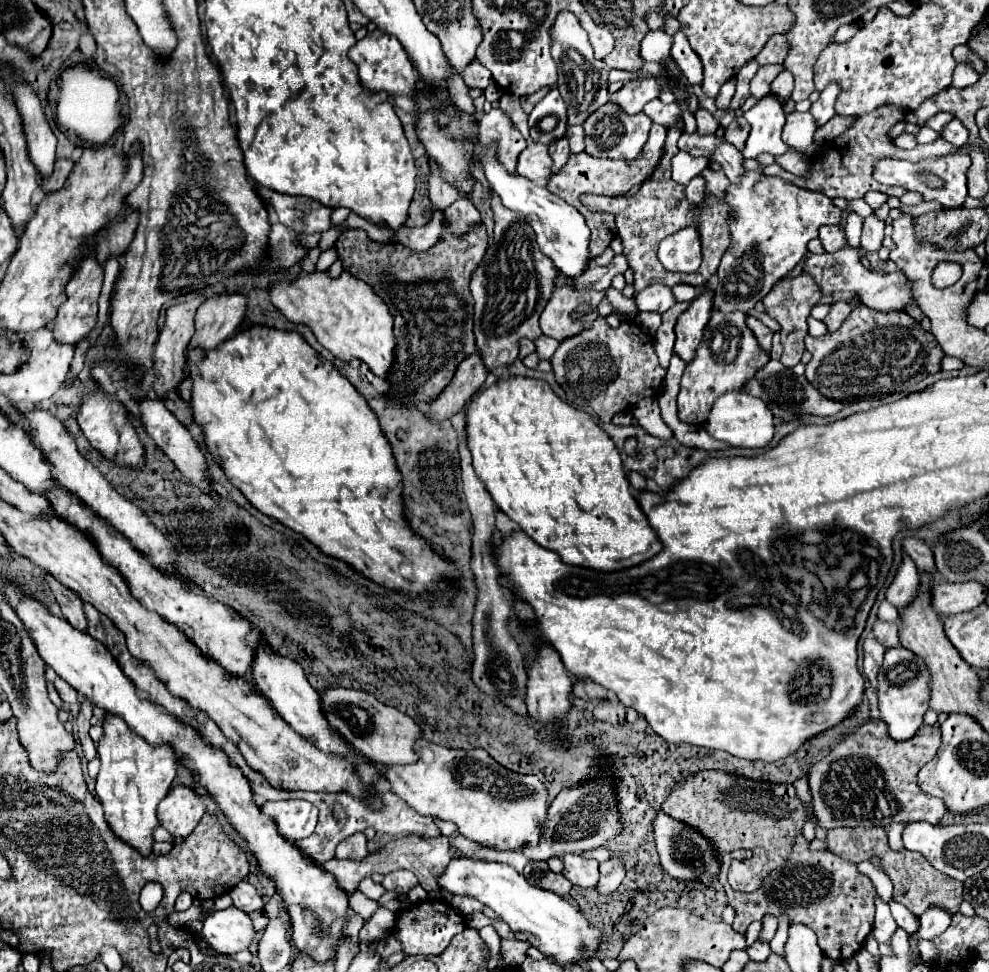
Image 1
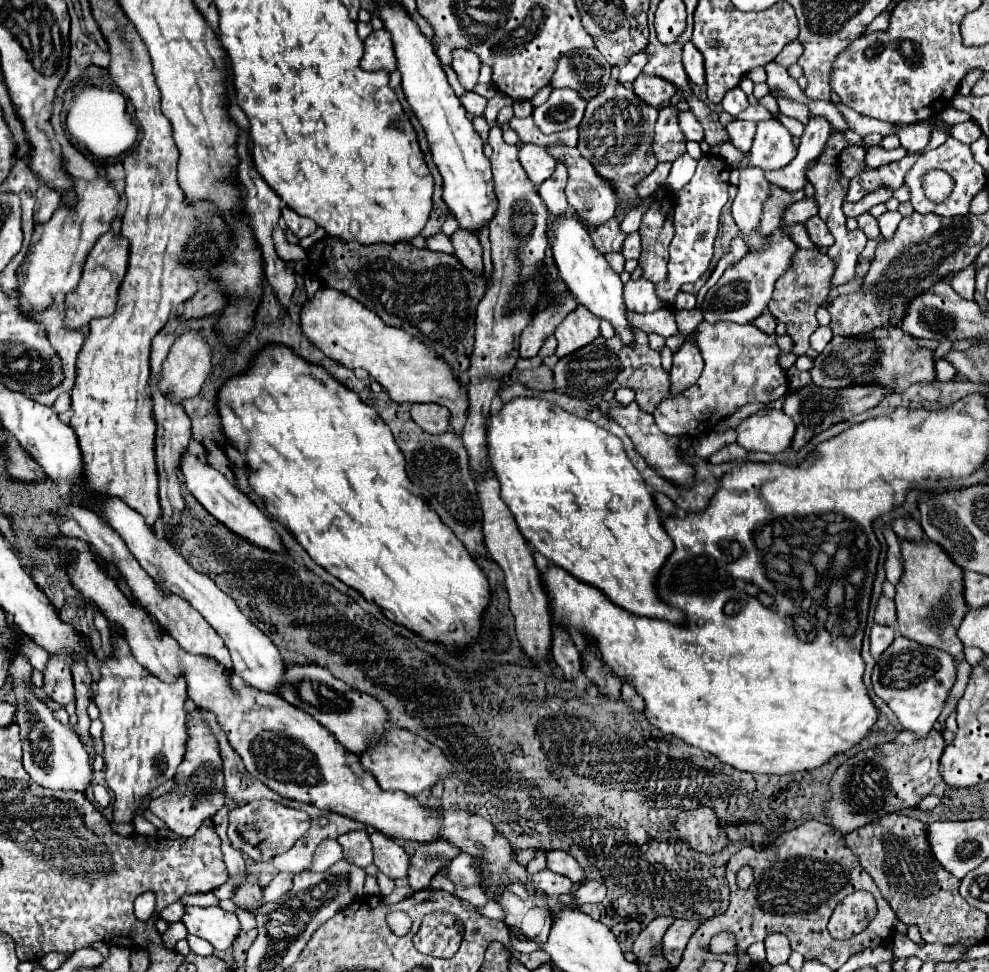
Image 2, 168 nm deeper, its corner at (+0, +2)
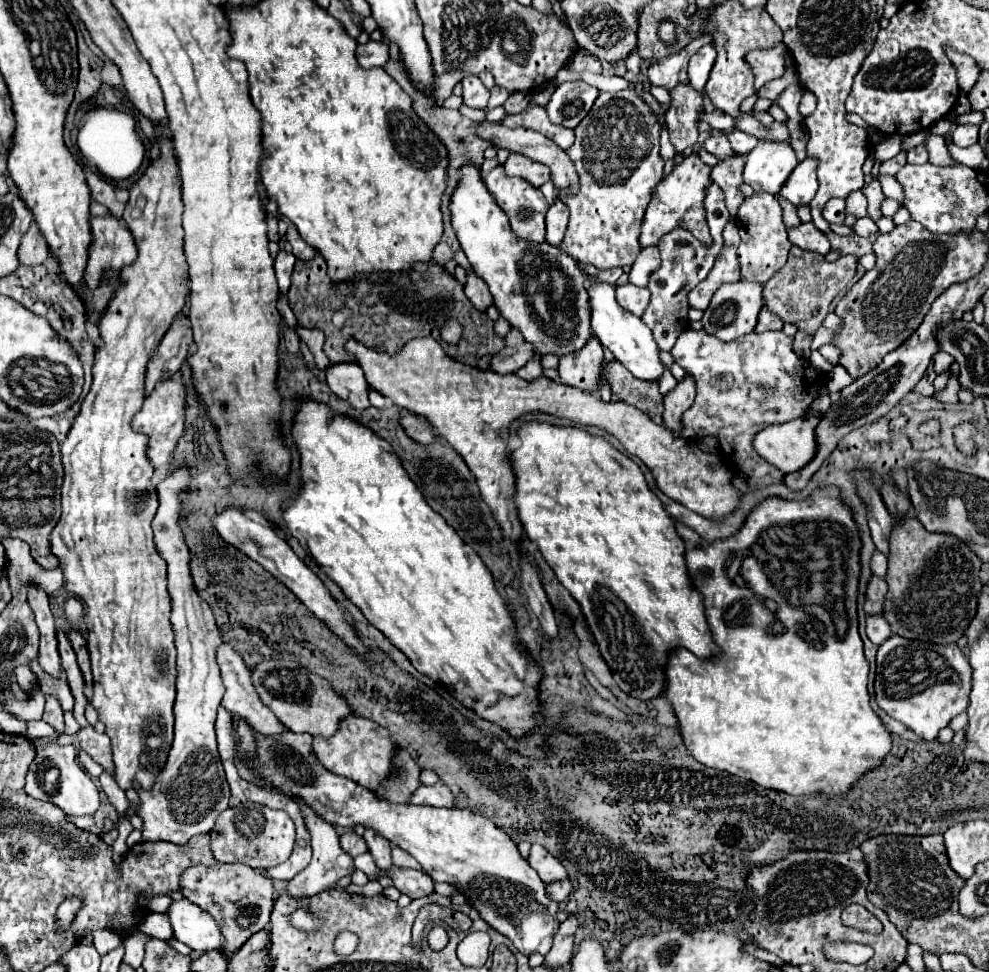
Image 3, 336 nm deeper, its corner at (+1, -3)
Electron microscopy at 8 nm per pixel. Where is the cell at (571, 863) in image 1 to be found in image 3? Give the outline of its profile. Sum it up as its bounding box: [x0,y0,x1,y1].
[526,843,568,883]

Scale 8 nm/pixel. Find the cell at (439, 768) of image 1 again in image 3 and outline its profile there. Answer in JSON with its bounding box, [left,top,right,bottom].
[312,715,394,791]

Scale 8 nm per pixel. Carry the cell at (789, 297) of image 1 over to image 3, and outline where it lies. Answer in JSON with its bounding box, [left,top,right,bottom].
[764,247,858,333]

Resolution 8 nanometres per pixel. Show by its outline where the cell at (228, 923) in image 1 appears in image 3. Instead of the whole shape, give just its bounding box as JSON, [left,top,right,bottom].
[166,899,222,951]

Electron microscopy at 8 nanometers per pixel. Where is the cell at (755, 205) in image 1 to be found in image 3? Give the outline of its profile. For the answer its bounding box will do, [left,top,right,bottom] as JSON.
[702,281,764,341]

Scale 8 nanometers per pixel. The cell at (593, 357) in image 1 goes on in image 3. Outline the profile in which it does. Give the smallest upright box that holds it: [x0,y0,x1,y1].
[604,361,662,423]

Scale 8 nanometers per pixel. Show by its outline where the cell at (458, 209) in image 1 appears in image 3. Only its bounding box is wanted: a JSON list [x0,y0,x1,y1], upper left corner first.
[464,271,492,311]

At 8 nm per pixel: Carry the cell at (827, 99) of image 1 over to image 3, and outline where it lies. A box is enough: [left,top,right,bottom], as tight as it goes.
[780,157,818,207]

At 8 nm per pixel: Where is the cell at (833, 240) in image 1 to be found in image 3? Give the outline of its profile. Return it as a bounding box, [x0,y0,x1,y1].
[788,223,830,255]

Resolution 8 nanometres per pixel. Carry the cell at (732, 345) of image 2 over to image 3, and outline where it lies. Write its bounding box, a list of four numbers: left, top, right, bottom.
[672,329,826,491]

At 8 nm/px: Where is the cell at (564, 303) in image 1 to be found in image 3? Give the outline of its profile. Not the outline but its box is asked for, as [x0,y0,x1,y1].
[558,337,602,393]

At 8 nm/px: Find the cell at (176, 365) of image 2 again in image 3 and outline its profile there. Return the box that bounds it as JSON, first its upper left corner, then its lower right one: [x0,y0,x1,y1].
[132,381,184,469]

